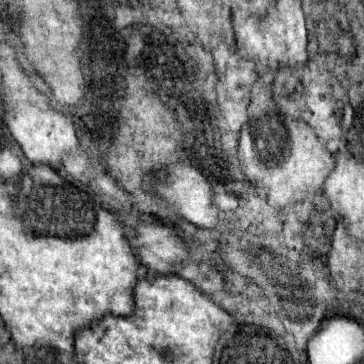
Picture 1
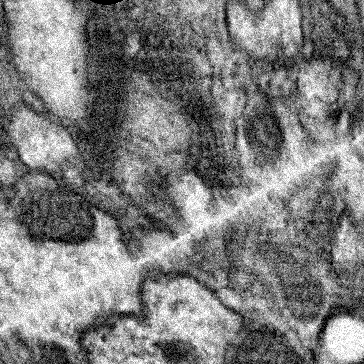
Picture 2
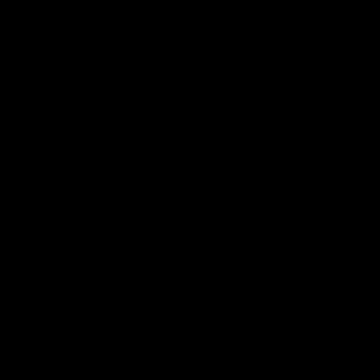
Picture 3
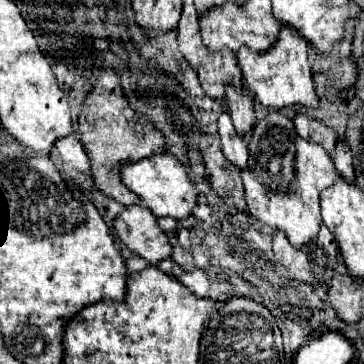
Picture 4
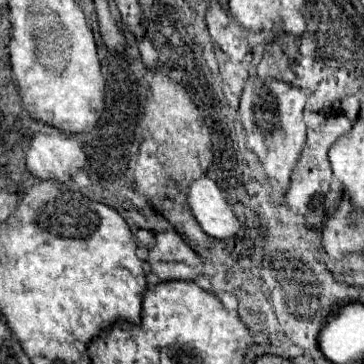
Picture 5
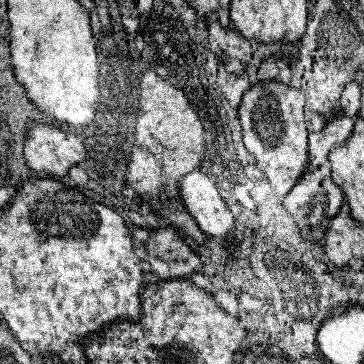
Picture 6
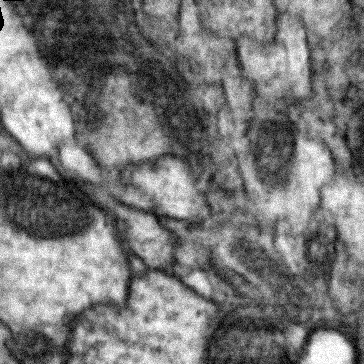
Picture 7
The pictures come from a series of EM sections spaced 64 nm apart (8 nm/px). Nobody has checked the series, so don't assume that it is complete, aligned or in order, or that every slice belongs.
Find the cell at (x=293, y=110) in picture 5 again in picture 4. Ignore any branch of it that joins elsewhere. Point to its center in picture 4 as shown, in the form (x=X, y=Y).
(x=284, y=179)

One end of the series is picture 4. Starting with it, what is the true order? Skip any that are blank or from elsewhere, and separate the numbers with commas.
4, 7, 1, 2, 6, 5

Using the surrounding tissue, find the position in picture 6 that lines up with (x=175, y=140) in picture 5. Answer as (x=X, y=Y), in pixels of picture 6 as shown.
(x=175, y=140)

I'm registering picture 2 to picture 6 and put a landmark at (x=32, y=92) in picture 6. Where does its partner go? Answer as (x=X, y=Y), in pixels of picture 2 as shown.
(x=28, y=95)

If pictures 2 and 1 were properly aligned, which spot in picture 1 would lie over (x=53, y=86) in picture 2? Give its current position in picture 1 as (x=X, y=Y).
(x=57, y=83)

